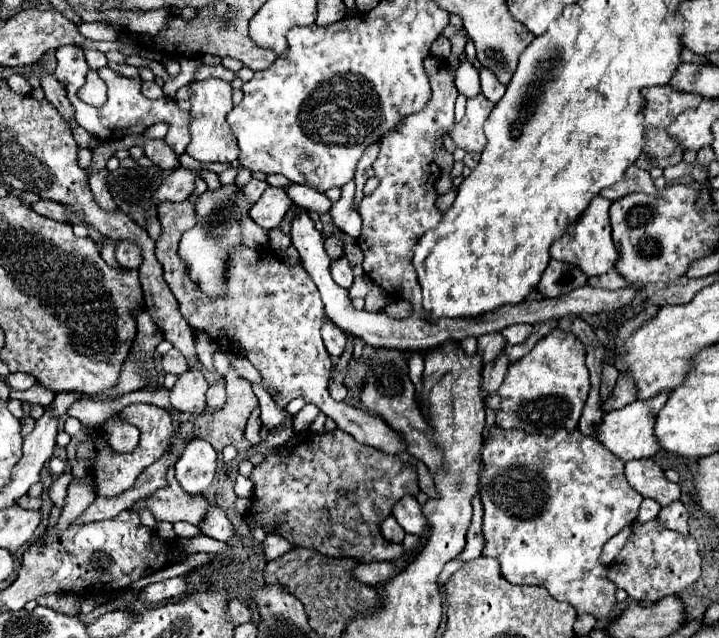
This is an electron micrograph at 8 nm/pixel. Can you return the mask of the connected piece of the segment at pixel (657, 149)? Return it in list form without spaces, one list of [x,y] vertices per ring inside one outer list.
[[[652,86],[652,88],[644,88],[642,90],[644,98],[646,98],[646,108],[644,108],[644,126],[646,126],[646,148],[640,154],[640,158],[636,160],[636,166],[642,170],[652,170],[656,166],[660,168],[668,168],[674,166],[682,160],[684,150],[680,150],[680,142],[676,142],[676,138],[672,138],[670,134],[666,134],[666,128],[670,126],[670,122],[676,120],[676,116],[686,110],[686,108],[694,108],[700,104],[702,96],[694,94],[694,92],[682,92],[676,90],[672,86]]]

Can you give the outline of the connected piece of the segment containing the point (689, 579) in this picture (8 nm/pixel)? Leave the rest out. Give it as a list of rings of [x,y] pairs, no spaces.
[[[656,518],[650,522],[634,522],[626,546],[616,556],[608,570],[608,580],[622,588],[634,600],[658,602],[664,596],[674,596],[692,586],[700,578],[702,556],[698,544],[690,534],[680,534],[664,528]]]

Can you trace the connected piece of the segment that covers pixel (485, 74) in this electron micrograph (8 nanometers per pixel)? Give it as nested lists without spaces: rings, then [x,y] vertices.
[[[480,68],[480,82],[482,82],[482,94],[490,100],[490,102],[498,102],[504,92],[506,92],[506,86],[496,78],[496,74],[492,74],[492,70],[488,68]]]

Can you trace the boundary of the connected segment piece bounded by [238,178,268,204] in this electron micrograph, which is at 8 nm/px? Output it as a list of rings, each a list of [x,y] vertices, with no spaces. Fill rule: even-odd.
[[[252,178],[248,184],[240,186],[238,190],[240,190],[240,192],[254,204],[254,202],[262,196],[262,192],[266,190],[266,186],[268,186],[268,182],[260,182],[260,180],[254,180],[254,178]]]

